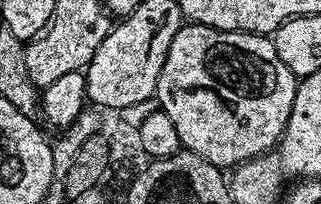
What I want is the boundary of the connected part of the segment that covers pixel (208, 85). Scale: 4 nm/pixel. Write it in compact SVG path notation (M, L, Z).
M188 22L180 27L177 37L173 37L173 45L169 45L154 98L159 99L161 110L169 113L180 144L186 150L205 157L205 161L215 167L231 169L267 154L278 143L293 109L296 86L297 76L281 57L277 57L275 44L268 36L250 35L247 31L222 31Z

